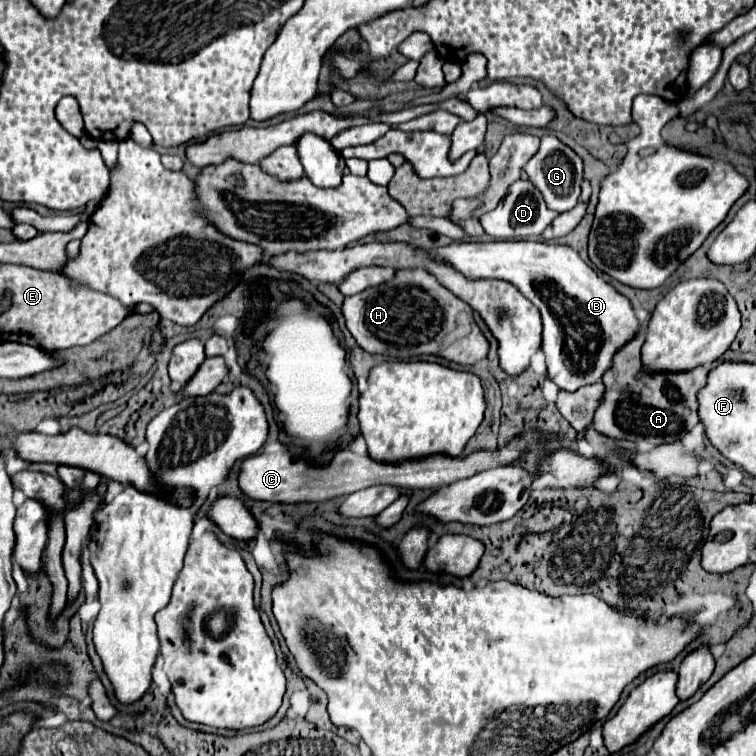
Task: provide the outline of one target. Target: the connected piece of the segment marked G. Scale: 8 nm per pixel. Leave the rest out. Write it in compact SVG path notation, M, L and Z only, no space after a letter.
M548 134L542 138L538 154L526 164L524 170L528 174L528 180L532 184L536 184L536 188L542 192L548 208L552 208L554 212L562 214L566 210L572 210L578 204L580 184L582 184L582 160L574 150L564 146L556 136Z

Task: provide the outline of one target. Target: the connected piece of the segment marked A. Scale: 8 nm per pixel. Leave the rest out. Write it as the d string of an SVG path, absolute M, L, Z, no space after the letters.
M638 334L614 356L612 368L602 378L606 394L594 414L592 426L612 440L640 442L644 438L650 442L670 442L676 440L682 432L692 430L700 422L696 414L696 392L706 384L708 366L678 374L646 374L642 376L642 380L636 380L636 374L642 370L642 342L644 336Z

